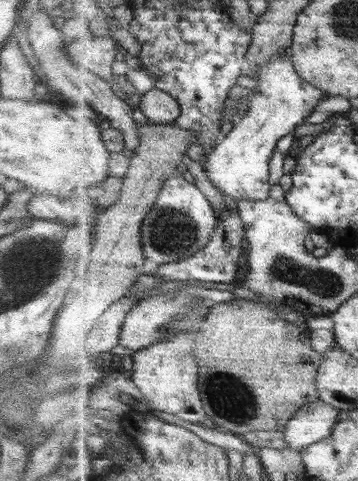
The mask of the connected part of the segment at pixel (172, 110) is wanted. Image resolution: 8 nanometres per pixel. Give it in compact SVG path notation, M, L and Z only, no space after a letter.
M159 88L141 95L139 109L153 124L173 123L182 112L177 99Z

